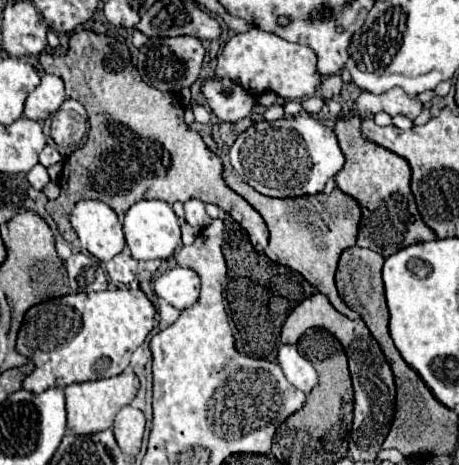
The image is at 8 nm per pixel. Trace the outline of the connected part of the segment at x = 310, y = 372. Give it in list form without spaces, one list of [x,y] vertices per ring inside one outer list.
[[[280,346],[278,364],[284,370],[290,384],[302,392],[310,392],[318,384],[318,374],[314,366],[296,350],[296,346]]]

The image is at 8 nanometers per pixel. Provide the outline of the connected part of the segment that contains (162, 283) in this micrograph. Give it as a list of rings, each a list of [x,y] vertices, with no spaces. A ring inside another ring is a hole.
[[[172,268],[154,282],[154,292],[178,310],[190,308],[200,296],[200,276],[190,268]]]

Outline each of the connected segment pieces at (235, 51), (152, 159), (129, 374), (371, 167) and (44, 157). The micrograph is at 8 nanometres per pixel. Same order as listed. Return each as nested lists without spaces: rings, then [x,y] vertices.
[[[252,28],[228,40],[228,44],[222,50],[222,56],[218,58],[216,76],[218,78],[228,76],[236,80],[250,94],[264,94],[272,90],[284,100],[298,100],[298,98],[310,98],[316,94],[316,86],[320,84],[316,62],[318,62],[318,56],[314,50],[310,50],[310,46],[292,44],[282,40],[276,34],[264,32],[260,28]]]
[[[78,30],[70,36],[70,48],[64,56],[40,58],[40,64],[46,74],[56,74],[66,84],[66,98],[82,102],[90,120],[90,134],[84,148],[76,150],[66,162],[60,178],[60,196],[46,204],[46,212],[56,220],[64,240],[74,242],[74,230],[70,228],[70,212],[80,198],[98,198],[110,204],[118,216],[126,214],[126,202],[140,202],[144,198],[156,198],[164,202],[186,202],[198,198],[202,202],[212,202],[226,210],[234,220],[248,232],[250,242],[258,254],[268,246],[268,226],[264,218],[222,178],[222,160],[206,146],[202,136],[196,130],[190,130],[184,122],[184,106],[172,92],[160,92],[142,82],[138,70],[130,66],[130,52],[126,44],[118,42],[106,34],[94,34],[90,30]]]
[[[126,370],[114,378],[70,384],[64,388],[66,394],[66,412],[68,412],[68,430],[74,434],[96,434],[106,428],[112,428],[116,412],[130,404],[140,388],[140,380],[132,370]]]
[[[358,116],[338,118],[334,134],[346,156],[344,168],[336,174],[336,186],[342,192],[356,198],[362,206],[362,226],[356,244],[362,248],[370,248],[382,254],[384,258],[388,258],[406,246],[426,240],[436,240],[434,230],[430,230],[424,224],[414,194],[410,190],[410,176],[412,176],[410,164],[392,150],[364,138],[362,118]]]
[[[44,146],[44,150],[40,152],[40,164],[42,166],[46,166],[46,168],[50,168],[50,166],[54,166],[54,164],[58,164],[58,162],[64,162],[64,158],[60,156],[60,152],[54,148],[54,146]]]

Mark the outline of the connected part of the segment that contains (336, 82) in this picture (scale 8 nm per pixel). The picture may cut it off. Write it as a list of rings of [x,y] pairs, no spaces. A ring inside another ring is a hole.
[[[339,74],[332,76],[322,76],[322,84],[320,84],[320,94],[324,100],[332,99],[334,96],[340,95],[342,88],[342,78]]]

